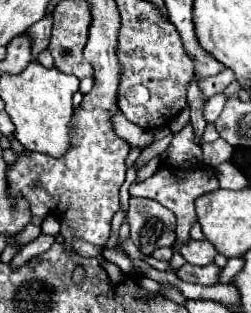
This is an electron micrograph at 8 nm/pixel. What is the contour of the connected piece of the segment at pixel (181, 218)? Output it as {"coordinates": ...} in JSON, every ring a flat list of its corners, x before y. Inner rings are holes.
{"coordinates":[[160,163,156,173,144,181,134,181,130,185,130,197,150,197,158,203,162,203,164,207,168,207,176,219,178,219,178,225,176,225,176,243,174,243,174,259,170,259,169,263,178,269,182,267,186,261,180,253,180,247,184,243,188,243,190,239,190,229,192,225,198,221,196,219,196,211,194,211,194,199,198,199,200,195,204,193,210,193,210,191,216,191,220,187,218,183,218,177,216,177,216,171,210,167,210,165,196,165,196,167,172,167,168,163]]}

